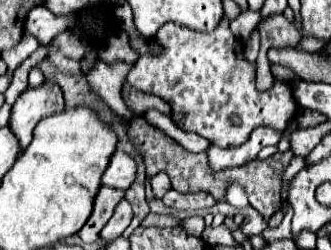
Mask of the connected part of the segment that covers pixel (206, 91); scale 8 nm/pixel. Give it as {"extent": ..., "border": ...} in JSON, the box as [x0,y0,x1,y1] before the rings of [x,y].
{"extent":[127,18,299,148],"border":[[[223,18],[223,22],[219,22],[219,26],[213,32],[197,32],[197,30],[183,28],[179,24],[169,22],[159,28],[157,42],[161,44],[163,52],[159,56],[149,56],[149,54],[141,56],[137,60],[137,64],[129,70],[127,82],[141,92],[161,96],[165,102],[171,104],[171,110],[173,110],[171,114],[179,120],[177,122],[179,128],[207,138],[213,146],[219,146],[219,148],[239,146],[239,144],[247,142],[251,130],[257,126],[271,126],[271,128],[283,132],[289,126],[291,118],[297,114],[299,106],[293,98],[291,84],[275,78],[275,84],[269,90],[259,92],[255,88],[257,66],[253,62],[249,62],[243,56],[241,46],[235,44],[235,36],[229,30],[227,18]]]}

